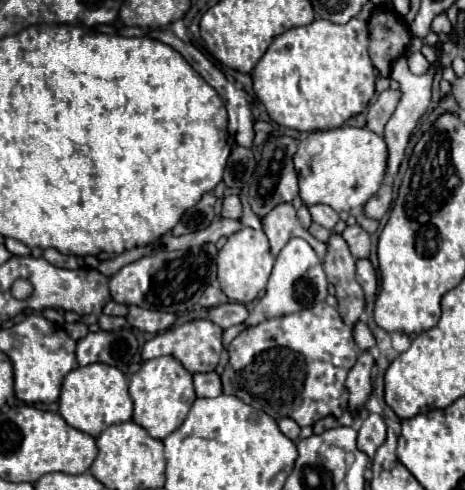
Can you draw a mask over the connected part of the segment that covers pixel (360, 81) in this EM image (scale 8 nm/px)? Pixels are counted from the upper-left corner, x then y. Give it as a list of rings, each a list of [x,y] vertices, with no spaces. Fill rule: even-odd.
[[[352,18],[348,24],[334,24],[328,20],[314,20],[308,26],[290,28],[278,34],[268,46],[266,54],[260,58],[252,70],[254,92],[258,100],[266,106],[268,116],[286,128],[298,132],[316,132],[328,128],[340,128],[346,120],[360,114],[374,96],[374,66],[368,56],[368,28],[366,22]]]

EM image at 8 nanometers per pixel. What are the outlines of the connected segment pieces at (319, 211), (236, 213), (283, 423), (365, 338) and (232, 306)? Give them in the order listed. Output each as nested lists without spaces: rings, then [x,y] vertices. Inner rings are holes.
[[[314,204],[314,206],[310,206],[310,214],[312,214],[312,220],[314,220],[316,224],[328,228],[330,232],[332,232],[332,228],[336,226],[336,222],[340,220],[340,218],[338,218],[338,212],[332,210],[332,208],[326,206],[326,204]]]
[[[226,196],[224,198],[222,216],[224,218],[232,218],[232,220],[240,220],[242,218],[242,204],[240,204],[238,196]]]
[[[282,418],[280,422],[278,422],[278,426],[280,426],[280,430],[282,430],[282,434],[284,436],[288,436],[290,440],[298,440],[298,436],[300,436],[300,426],[292,420],[292,418]]]
[[[360,320],[354,324],[354,336],[356,336],[356,342],[358,342],[360,350],[374,346],[374,336],[372,336],[372,332],[370,332],[370,330],[366,328],[366,324],[360,322]],[[358,328],[360,328],[360,330],[358,330]]]
[[[226,302],[226,304],[220,304],[220,306],[214,306],[210,310],[210,318],[220,324],[224,330],[234,326],[234,324],[240,324],[248,318],[248,310],[244,304],[240,302]]]

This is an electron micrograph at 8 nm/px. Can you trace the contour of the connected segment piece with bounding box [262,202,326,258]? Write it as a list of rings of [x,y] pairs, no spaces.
[[[282,202],[282,204],[278,204],[276,208],[272,208],[272,210],[262,218],[262,230],[266,232],[266,236],[268,236],[268,240],[270,240],[270,246],[272,246],[272,254],[274,254],[274,256],[276,256],[276,254],[284,248],[284,244],[286,244],[290,238],[294,238],[294,236],[308,240],[308,242],[314,246],[316,254],[318,254],[320,258],[324,256],[326,244],[320,242],[320,240],[316,240],[314,236],[310,236],[308,230],[304,230],[304,228],[300,226],[298,216],[296,216],[296,208],[294,208],[290,202]]]

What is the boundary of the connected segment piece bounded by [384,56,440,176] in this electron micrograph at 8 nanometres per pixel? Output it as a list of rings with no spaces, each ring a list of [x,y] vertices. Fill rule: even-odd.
[[[402,56],[400,60],[396,60],[394,66],[392,66],[390,78],[394,78],[394,80],[400,84],[402,98],[400,98],[400,104],[398,104],[398,108],[394,110],[392,118],[388,120],[386,132],[384,132],[384,140],[386,140],[386,144],[388,144],[388,176],[394,176],[394,174],[398,172],[398,166],[400,166],[400,162],[402,162],[402,158],[404,158],[404,150],[406,150],[406,144],[408,144],[408,140],[410,140],[410,134],[412,134],[412,130],[416,128],[418,120],[424,116],[424,112],[426,112],[428,106],[430,106],[432,80],[434,80],[434,74],[438,72],[438,66],[440,66],[440,62],[438,62],[438,58],[436,58],[436,62],[434,62],[434,64],[428,68],[428,72],[422,74],[422,76],[414,76],[412,72],[408,72],[408,64],[406,64],[406,58],[404,58],[404,56]]]

